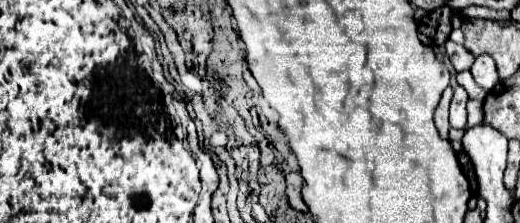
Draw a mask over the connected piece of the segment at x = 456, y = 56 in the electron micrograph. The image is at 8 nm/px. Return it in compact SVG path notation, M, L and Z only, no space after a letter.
M447 40L445 42L445 50L447 50L447 56L449 56L449 60L451 60L451 64L453 64L453 68L457 72L463 72L463 70L469 70L471 68L475 56L469 54L463 46L455 44L453 40Z

